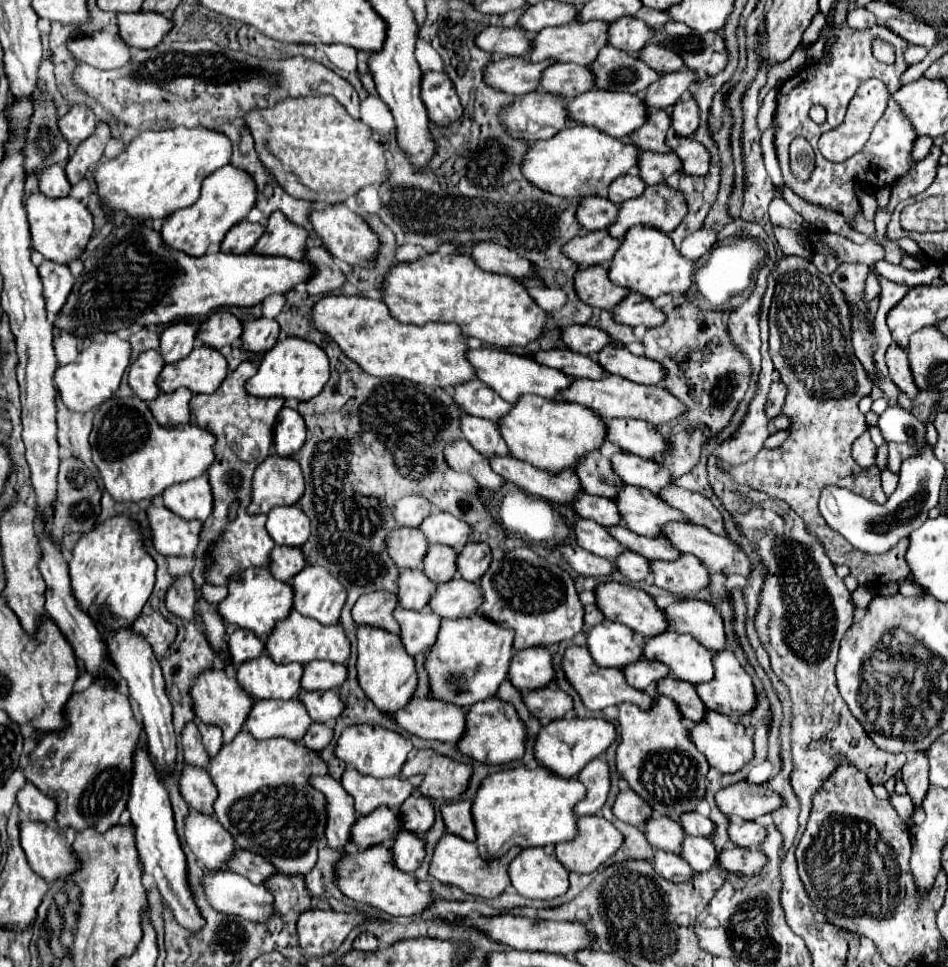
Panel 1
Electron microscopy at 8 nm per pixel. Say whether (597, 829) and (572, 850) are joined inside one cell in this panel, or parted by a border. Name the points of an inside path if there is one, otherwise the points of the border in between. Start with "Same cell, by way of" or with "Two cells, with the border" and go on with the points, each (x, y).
Same cell, by way of (584, 837)

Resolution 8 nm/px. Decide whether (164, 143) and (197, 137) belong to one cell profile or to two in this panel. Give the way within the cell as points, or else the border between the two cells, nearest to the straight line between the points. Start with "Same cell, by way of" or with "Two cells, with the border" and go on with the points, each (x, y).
Same cell, by way of (169, 154)

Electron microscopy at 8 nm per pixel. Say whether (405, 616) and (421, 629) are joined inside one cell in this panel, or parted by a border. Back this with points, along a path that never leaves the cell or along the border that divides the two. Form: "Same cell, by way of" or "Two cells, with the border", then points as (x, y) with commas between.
Same cell, by way of (411, 626)

